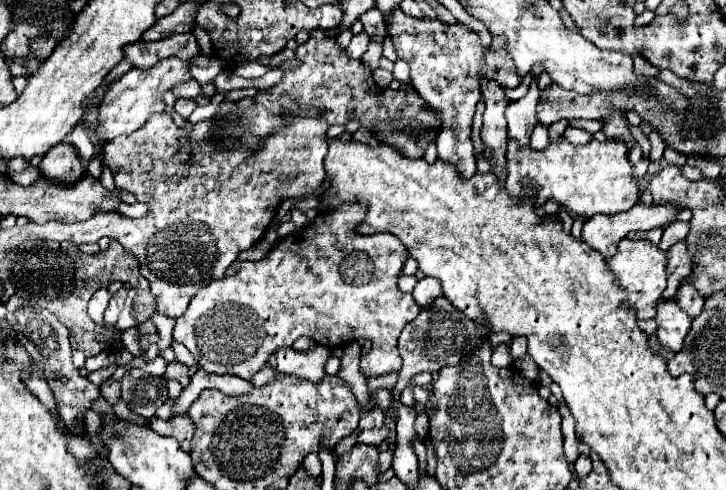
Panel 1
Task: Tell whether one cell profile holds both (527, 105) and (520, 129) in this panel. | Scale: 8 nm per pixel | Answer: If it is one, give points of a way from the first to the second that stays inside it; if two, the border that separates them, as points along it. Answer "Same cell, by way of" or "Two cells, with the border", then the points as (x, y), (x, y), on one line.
Same cell, by way of (520, 117)

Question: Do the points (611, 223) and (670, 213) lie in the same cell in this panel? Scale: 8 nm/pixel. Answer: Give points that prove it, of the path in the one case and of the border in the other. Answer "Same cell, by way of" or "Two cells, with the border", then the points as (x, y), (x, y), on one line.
Same cell, by way of (640, 223)

